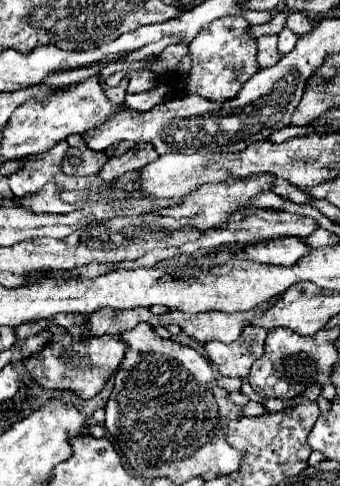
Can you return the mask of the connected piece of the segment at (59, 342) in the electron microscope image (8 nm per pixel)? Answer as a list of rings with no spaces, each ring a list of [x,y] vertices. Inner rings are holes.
[[[50,327],[48,329],[52,333],[52,337],[48,339],[48,343],[44,345],[44,349],[32,357],[26,359],[26,369],[32,377],[32,381],[36,381],[38,385],[46,387],[46,389],[56,389],[56,391],[72,391],[76,393],[80,399],[92,399],[94,395],[98,395],[106,381],[110,379],[108,373],[114,375],[114,371],[118,369],[120,361],[124,359],[124,353],[128,349],[128,345],[116,337],[118,341],[110,341],[106,339],[106,343],[102,343],[102,337],[72,337],[70,333],[64,333],[64,329],[60,327]]]

